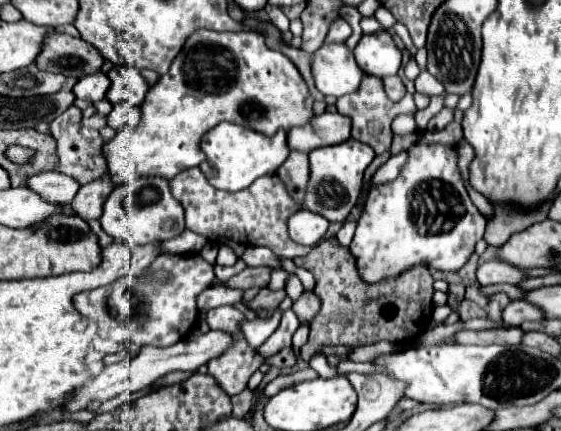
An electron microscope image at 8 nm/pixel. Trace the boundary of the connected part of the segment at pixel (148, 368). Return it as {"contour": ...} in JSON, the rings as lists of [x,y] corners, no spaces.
{"contour":[[[208,331],[208,333],[202,333],[202,335],[182,339],[174,345],[170,345],[170,347],[146,345],[146,347],[142,347],[140,355],[128,357],[128,359],[124,359],[120,363],[114,363],[114,365],[106,365],[104,371],[88,383],[88,389],[84,389],[84,393],[80,393],[80,397],[76,397],[76,401],[72,401],[72,405],[68,405],[68,409],[64,409],[64,411],[86,409],[88,403],[94,401],[94,399],[96,401],[106,401],[106,399],[112,399],[120,393],[136,393],[140,389],[150,387],[160,377],[164,377],[172,371],[196,371],[200,365],[206,365],[212,357],[218,357],[220,353],[224,353],[224,349],[228,349],[230,343],[232,343],[232,337],[228,337],[228,333]]]}

